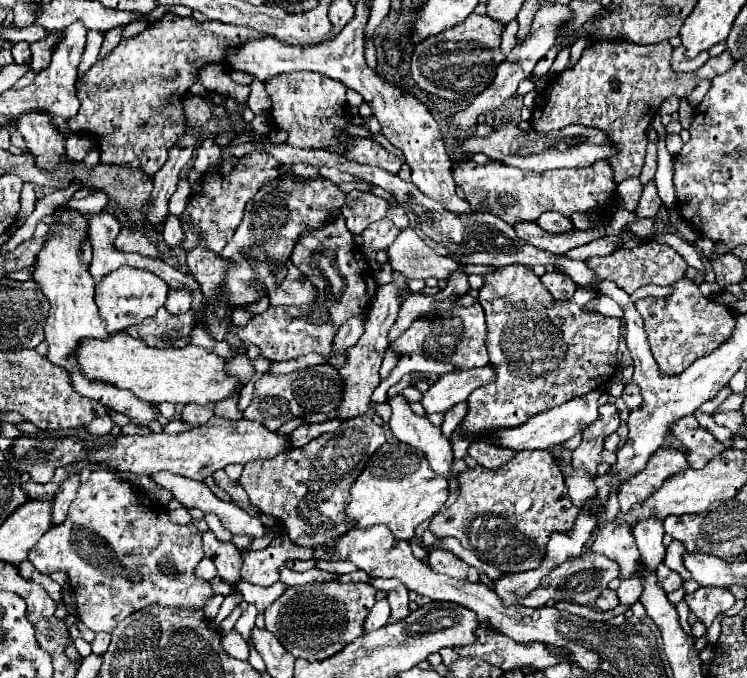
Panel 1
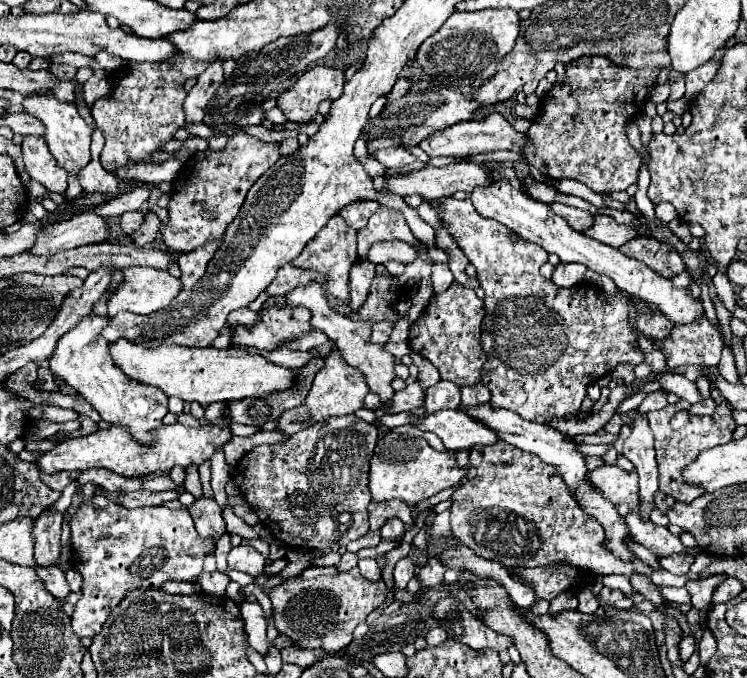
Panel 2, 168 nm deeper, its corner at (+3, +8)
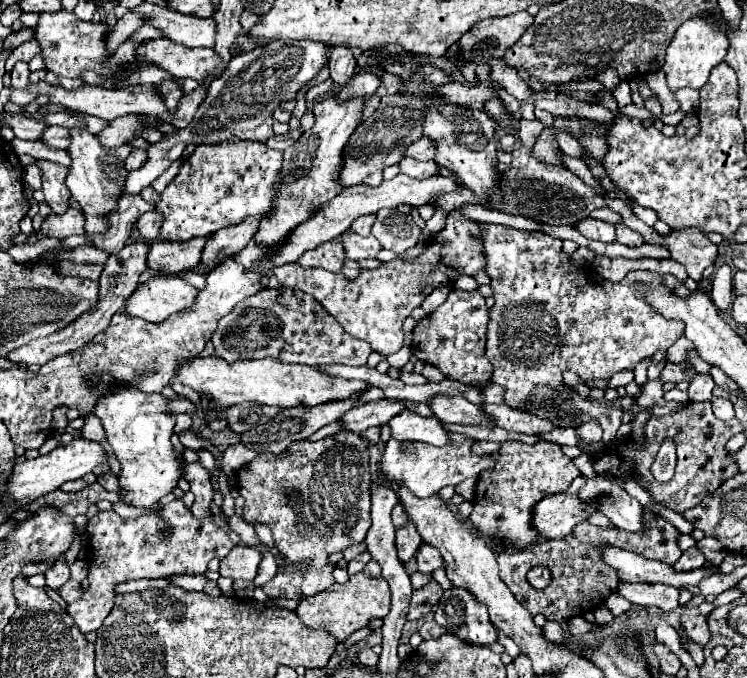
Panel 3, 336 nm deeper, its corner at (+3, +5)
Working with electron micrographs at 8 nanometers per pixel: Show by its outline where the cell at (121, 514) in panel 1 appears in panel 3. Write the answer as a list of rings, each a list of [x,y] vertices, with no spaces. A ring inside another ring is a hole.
[[[173,500],[171,504],[167,504],[161,512],[165,512],[165,516],[157,516],[157,514],[145,514],[139,516],[135,520],[123,520],[121,516],[117,516],[113,510],[105,510],[99,512],[95,518],[89,520],[87,530],[89,530],[89,548],[91,548],[91,560],[89,560],[89,588],[83,594],[81,600],[73,602],[67,606],[67,614],[75,620],[75,624],[79,626],[79,630],[83,634],[99,630],[99,626],[103,624],[103,620],[107,618],[107,614],[113,608],[113,588],[115,584],[123,582],[123,580],[131,580],[131,578],[167,578],[173,574],[205,574],[207,572],[207,562],[211,558],[225,558],[231,548],[235,546],[231,542],[231,538],[227,536],[227,532],[223,532],[213,516],[207,518],[195,518],[181,500]],[[161,522],[169,522],[171,524],[171,534],[169,536],[161,536],[159,528]]]

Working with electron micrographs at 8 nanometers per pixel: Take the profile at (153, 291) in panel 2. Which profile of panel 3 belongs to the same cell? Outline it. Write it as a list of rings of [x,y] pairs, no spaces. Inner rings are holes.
[[[179,276],[151,278],[145,286],[139,286],[125,302],[129,316],[143,318],[145,322],[161,322],[171,314],[195,304],[197,288],[187,284]]]

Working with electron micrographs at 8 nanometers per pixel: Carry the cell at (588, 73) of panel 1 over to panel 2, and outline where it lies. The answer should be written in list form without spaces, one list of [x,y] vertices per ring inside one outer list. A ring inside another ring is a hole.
[[[583,57],[579,65],[577,61],[567,63],[565,75],[565,83],[555,83],[553,89],[541,97],[539,113],[527,129],[529,139],[533,139],[533,151],[525,155],[527,161],[553,179],[577,179],[597,193],[625,191],[631,183],[637,183],[637,175],[643,165],[639,151],[635,151],[627,139],[625,127],[643,113],[643,105],[651,95],[649,91],[657,85],[659,69],[613,67],[603,57]]]

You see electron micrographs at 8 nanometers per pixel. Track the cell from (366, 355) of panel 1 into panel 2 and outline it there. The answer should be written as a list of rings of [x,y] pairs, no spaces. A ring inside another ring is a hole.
[[[333,351],[325,359],[323,369],[313,379],[313,387],[307,395],[305,409],[301,405],[301,407],[293,407],[293,409],[285,411],[285,415],[281,415],[277,427],[281,431],[285,431],[287,435],[295,435],[297,431],[303,431],[305,427],[309,427],[315,421],[321,421],[325,417],[351,415],[351,413],[355,413],[357,409],[363,407],[363,399],[365,399],[367,393],[369,393],[369,385],[365,383],[365,375],[361,375],[361,371],[357,371],[355,367],[349,367],[345,363],[345,359],[341,359],[341,351]]]

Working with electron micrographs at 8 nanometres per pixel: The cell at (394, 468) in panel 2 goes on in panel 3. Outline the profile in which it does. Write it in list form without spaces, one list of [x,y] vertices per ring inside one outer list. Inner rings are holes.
[[[451,432],[449,438],[451,438],[451,444],[445,444],[441,448],[425,446],[423,442],[389,440],[381,460],[381,468],[385,476],[393,482],[393,486],[405,484],[413,494],[417,494],[419,498],[425,498],[439,492],[445,486],[455,486],[467,478],[477,478],[481,470],[493,466],[493,458],[489,454],[479,456],[471,452],[471,446],[475,444],[471,436]]]

